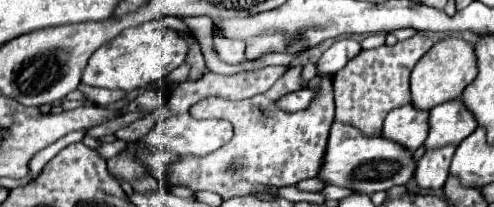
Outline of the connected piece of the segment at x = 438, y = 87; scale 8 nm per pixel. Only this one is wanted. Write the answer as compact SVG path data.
M457 35L445 37L437 41L415 65L411 73L411 103L417 109L433 109L439 103L445 103L449 99L457 99L463 89L477 77L477 57L475 47L469 41L463 41Z

